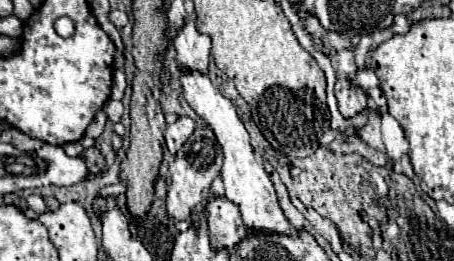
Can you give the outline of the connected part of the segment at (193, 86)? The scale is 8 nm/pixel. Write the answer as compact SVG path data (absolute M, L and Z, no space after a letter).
M180 69L180 85L182 85L184 99L188 101L188 105L210 125L210 129L214 131L218 143L222 145L222 151L224 151L222 179L224 179L224 187L226 187L226 197L240 207L246 229L266 233L266 235L274 235L274 233L276 235L292 235L292 227L290 227L288 219L284 217L284 213L278 205L274 185L272 185L268 173L264 171L264 167L256 163L254 149L250 145L250 135L244 129L244 123L240 121L232 101L228 101L210 83L208 75L204 75L200 71Z

